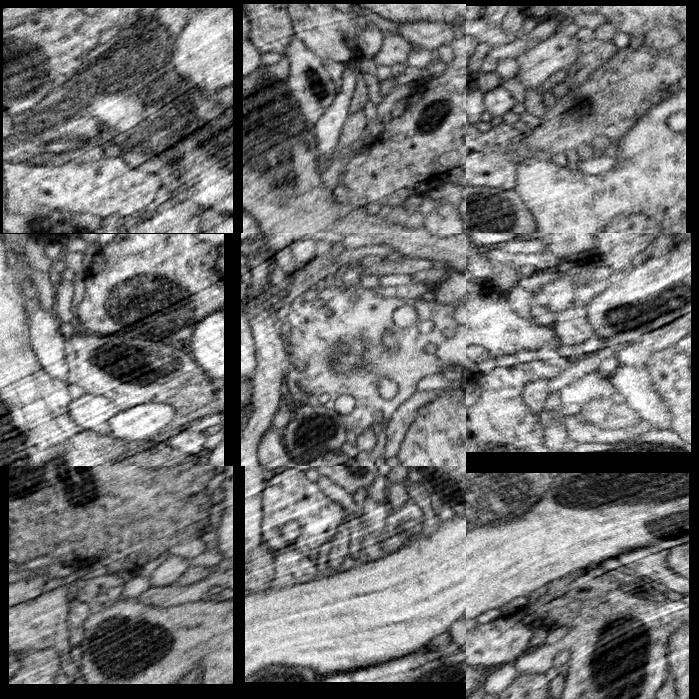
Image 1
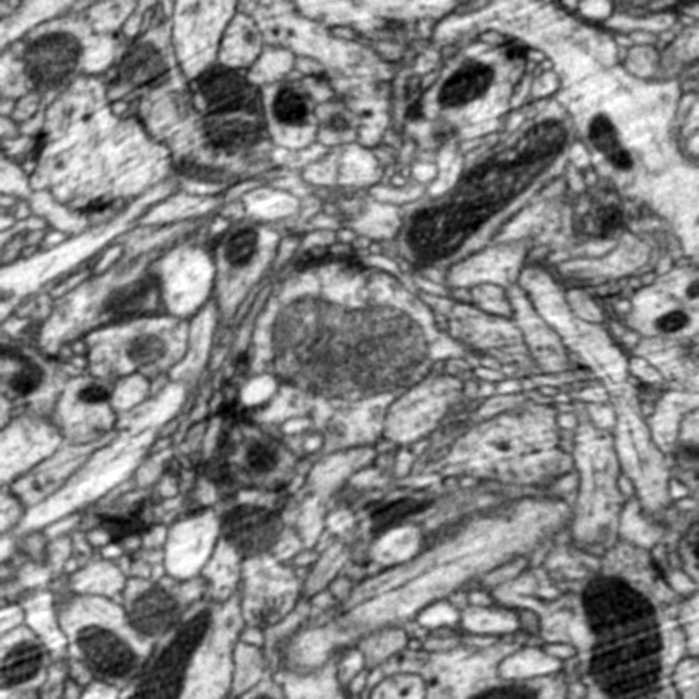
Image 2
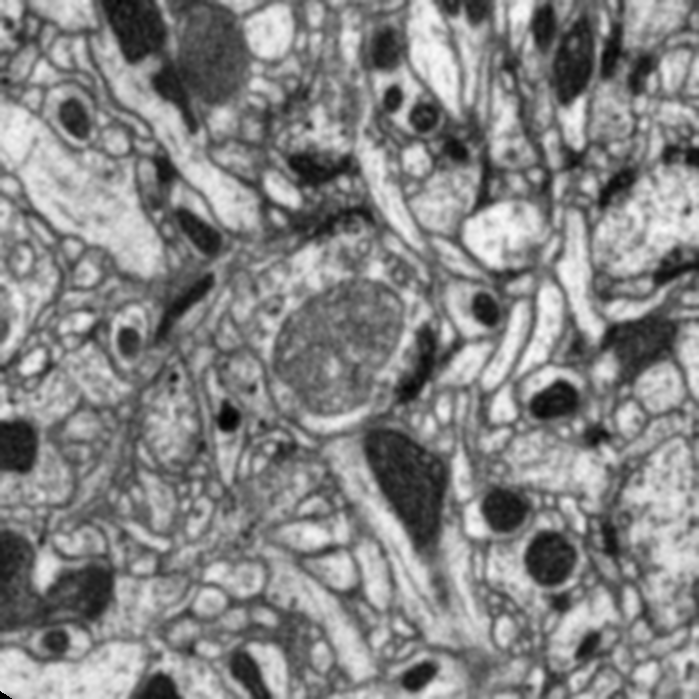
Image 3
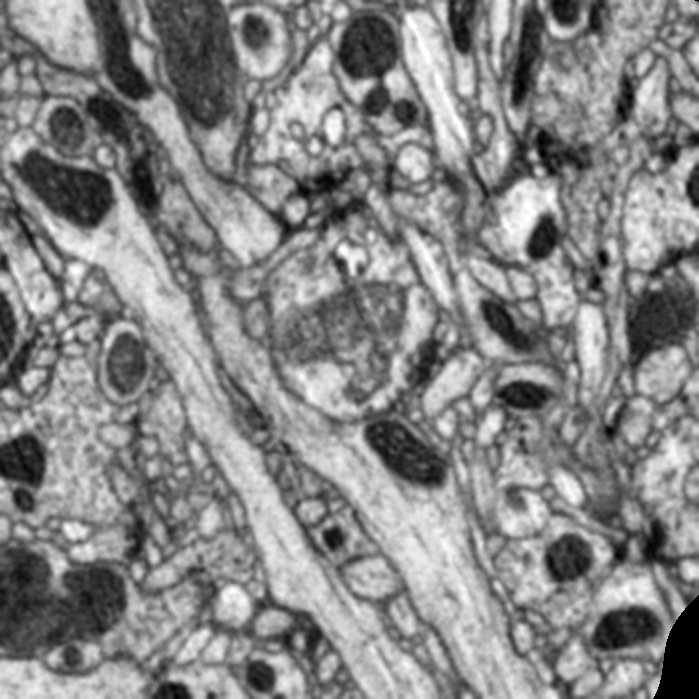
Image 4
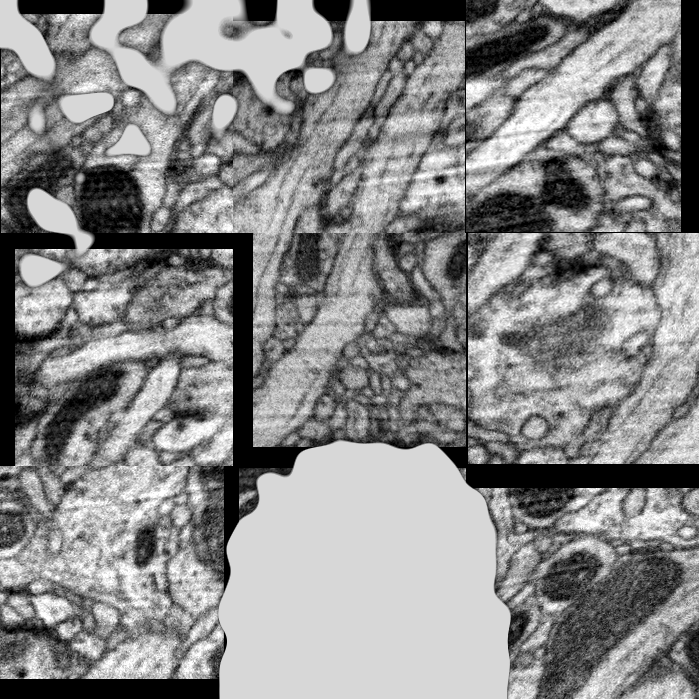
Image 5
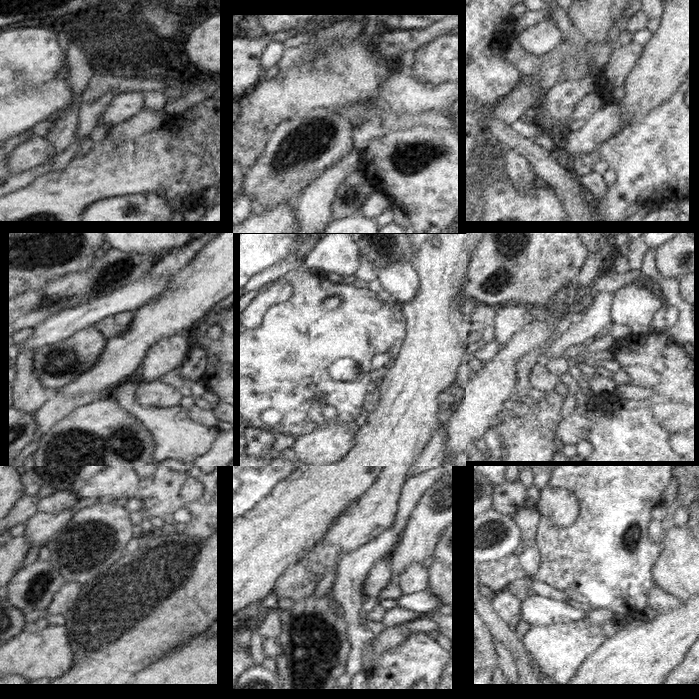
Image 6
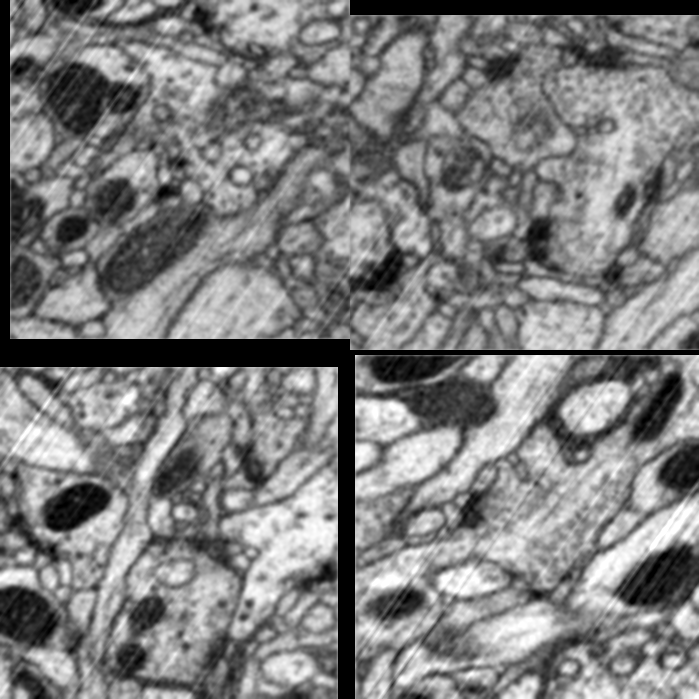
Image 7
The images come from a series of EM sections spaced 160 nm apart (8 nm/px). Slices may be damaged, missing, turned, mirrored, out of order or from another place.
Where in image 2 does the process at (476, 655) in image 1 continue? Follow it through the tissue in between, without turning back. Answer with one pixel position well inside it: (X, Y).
(491, 620)

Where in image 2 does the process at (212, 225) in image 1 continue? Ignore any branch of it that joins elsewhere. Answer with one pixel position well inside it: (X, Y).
(272, 206)

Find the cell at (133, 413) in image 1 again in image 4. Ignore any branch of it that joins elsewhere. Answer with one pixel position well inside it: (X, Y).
(413, 161)

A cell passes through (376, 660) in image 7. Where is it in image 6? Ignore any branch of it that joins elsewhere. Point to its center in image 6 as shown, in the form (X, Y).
(28, 393)

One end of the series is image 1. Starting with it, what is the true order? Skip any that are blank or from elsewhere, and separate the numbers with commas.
1, 2, 3, 4, 5, 6, 7

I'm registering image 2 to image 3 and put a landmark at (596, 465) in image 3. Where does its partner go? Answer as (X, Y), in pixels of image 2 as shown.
(348, 66)

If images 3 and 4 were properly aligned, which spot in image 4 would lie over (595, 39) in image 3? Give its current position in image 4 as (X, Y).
(581, 28)

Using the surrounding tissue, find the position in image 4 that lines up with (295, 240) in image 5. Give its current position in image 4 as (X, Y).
(370, 531)

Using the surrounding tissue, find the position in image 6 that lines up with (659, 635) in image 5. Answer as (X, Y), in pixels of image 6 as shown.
(178, 627)

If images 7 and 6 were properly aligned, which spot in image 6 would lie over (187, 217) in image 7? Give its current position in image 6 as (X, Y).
(162, 562)

